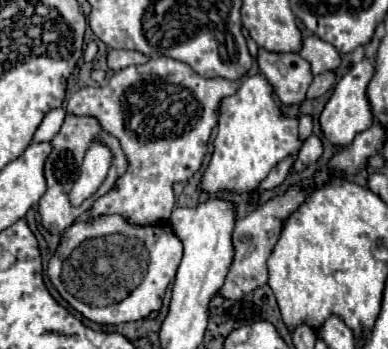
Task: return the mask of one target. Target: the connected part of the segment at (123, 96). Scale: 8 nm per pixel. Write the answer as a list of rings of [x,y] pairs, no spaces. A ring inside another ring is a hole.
[[[169,56],[151,58],[147,64],[141,66],[127,66],[119,72],[115,72],[109,78],[111,86],[91,86],[77,90],[69,102],[67,112],[77,116],[91,116],[95,118],[101,128],[109,134],[113,134],[127,156],[127,172],[119,176],[115,182],[115,188],[95,200],[95,204],[89,208],[91,220],[103,216],[103,214],[119,214],[127,218],[135,226],[153,226],[157,222],[167,222],[171,216],[171,210],[175,208],[175,196],[173,196],[173,184],[179,180],[187,180],[201,168],[203,156],[207,152],[207,142],[211,136],[211,130],[217,124],[217,110],[219,100],[223,96],[231,96],[237,90],[237,82],[225,80],[225,78],[203,78],[197,72],[191,70],[191,66],[173,60]]]

